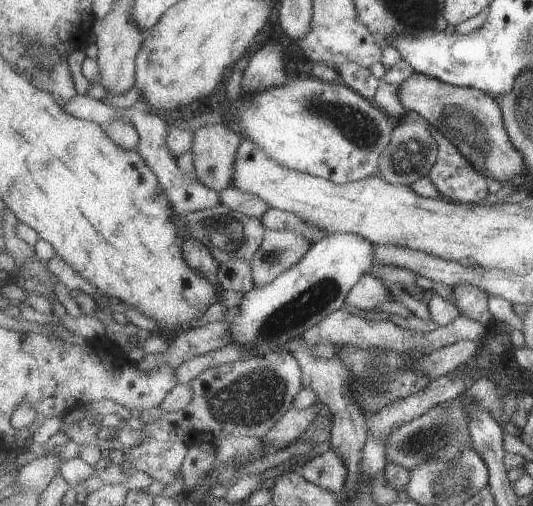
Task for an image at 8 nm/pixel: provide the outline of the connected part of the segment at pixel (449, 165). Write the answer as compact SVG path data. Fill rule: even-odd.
M428 123L437 140L439 157L429 177L444 198L464 204L480 204L488 198L490 179L481 173L463 152L440 130Z

